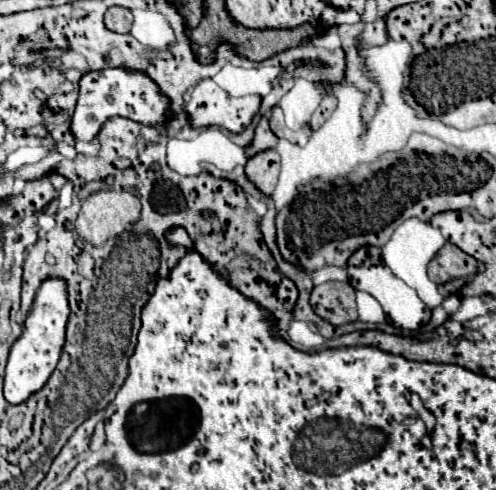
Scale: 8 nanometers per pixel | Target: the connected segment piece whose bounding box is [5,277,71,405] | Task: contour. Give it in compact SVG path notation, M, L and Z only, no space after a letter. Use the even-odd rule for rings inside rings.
M47 277L35 295L33 307L23 323L21 337L13 343L7 371L5 371L5 399L11 405L25 403L33 393L41 391L43 385L49 381L49 375L55 371L55 365L61 357L65 345L65 329L69 323L69 297L67 297L67 283L59 277Z

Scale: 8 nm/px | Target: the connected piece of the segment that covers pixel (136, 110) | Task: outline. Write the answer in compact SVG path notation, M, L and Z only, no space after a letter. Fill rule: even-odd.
M127 67L89 71L87 75L83 75L79 85L81 85L79 101L71 121L71 133L77 141L83 141L83 143L93 141L101 125L115 115L133 119L143 125L153 125L153 127L165 127L165 123L173 119L171 99L165 93L161 93L157 83L153 83L153 79L149 79L149 75L143 71L127 69Z

